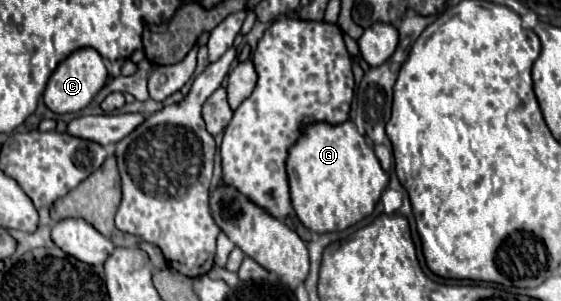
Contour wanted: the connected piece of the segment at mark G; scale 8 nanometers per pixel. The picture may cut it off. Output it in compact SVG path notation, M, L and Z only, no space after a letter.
M352 121L342 125L316 123L304 127L304 135L288 153L286 169L294 211L302 225L318 235L344 231L370 217L388 185L386 171L380 167L372 147L356 131Z

